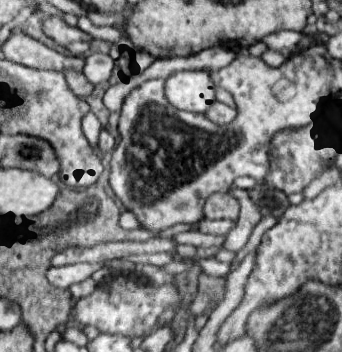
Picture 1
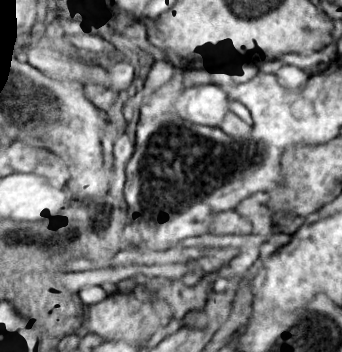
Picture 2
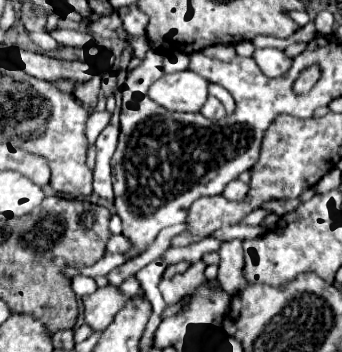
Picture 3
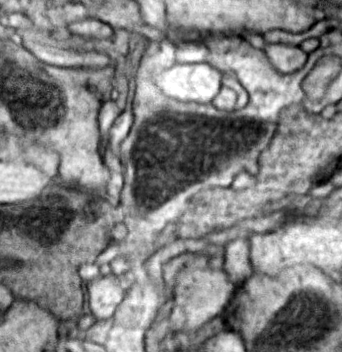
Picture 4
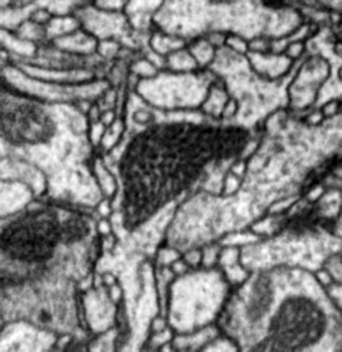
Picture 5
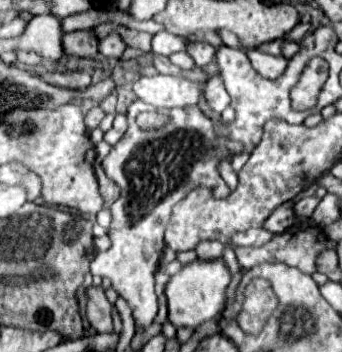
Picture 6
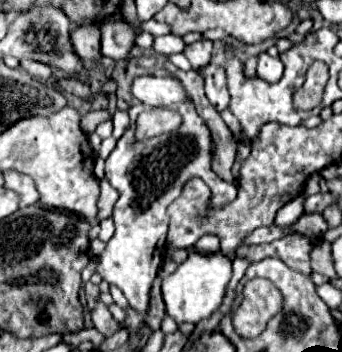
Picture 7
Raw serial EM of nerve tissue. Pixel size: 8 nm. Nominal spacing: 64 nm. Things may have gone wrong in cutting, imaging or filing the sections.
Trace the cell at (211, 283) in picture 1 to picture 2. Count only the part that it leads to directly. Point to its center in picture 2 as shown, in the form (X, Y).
(196, 319)

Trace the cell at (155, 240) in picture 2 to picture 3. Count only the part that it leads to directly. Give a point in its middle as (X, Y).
(166, 160)

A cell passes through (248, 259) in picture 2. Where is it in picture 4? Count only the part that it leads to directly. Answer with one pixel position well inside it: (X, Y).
(237, 254)

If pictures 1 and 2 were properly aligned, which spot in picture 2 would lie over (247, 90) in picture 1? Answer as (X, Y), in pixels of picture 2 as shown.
(265, 107)

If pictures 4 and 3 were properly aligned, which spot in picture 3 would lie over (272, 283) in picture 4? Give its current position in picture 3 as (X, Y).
(266, 289)

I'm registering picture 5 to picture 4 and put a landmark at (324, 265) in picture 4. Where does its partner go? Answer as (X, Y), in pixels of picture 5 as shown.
(317, 269)

